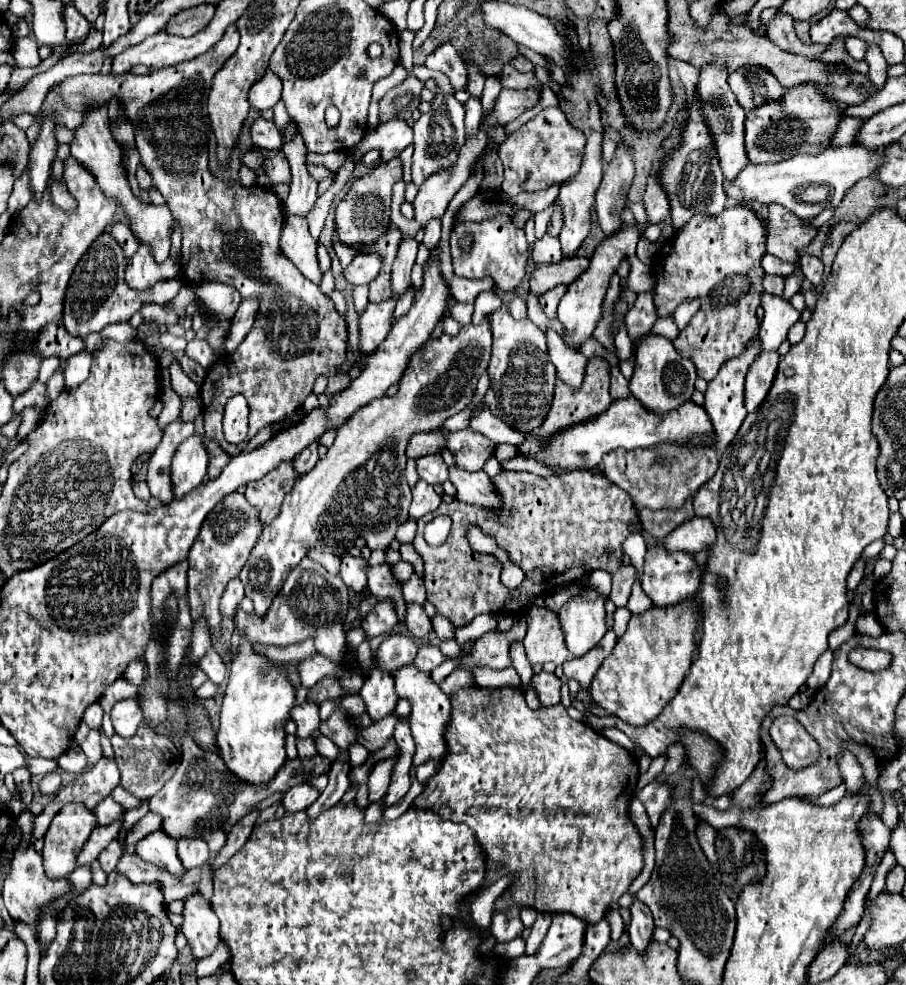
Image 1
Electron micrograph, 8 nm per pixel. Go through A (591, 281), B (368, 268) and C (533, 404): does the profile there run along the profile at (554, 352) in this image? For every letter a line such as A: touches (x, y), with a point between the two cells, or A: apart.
A: touches (568, 345)
B: apart
C: touches (548, 355)

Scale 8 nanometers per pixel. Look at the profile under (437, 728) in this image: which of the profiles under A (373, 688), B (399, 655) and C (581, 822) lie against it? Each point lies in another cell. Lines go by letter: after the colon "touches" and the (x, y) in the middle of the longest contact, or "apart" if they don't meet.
A: touches (393, 685)
B: touches (401, 666)
C: touches (444, 729)

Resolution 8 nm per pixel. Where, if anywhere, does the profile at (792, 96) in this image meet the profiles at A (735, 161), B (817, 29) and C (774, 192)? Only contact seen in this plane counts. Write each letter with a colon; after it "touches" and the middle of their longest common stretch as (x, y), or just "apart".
A: touches (744, 138)
B: apart
C: touches (782, 159)

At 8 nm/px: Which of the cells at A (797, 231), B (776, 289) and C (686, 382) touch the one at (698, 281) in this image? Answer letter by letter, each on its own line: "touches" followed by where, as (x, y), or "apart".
A: touches (766, 238)
B: touches (761, 282)
C: touches (685, 357)

